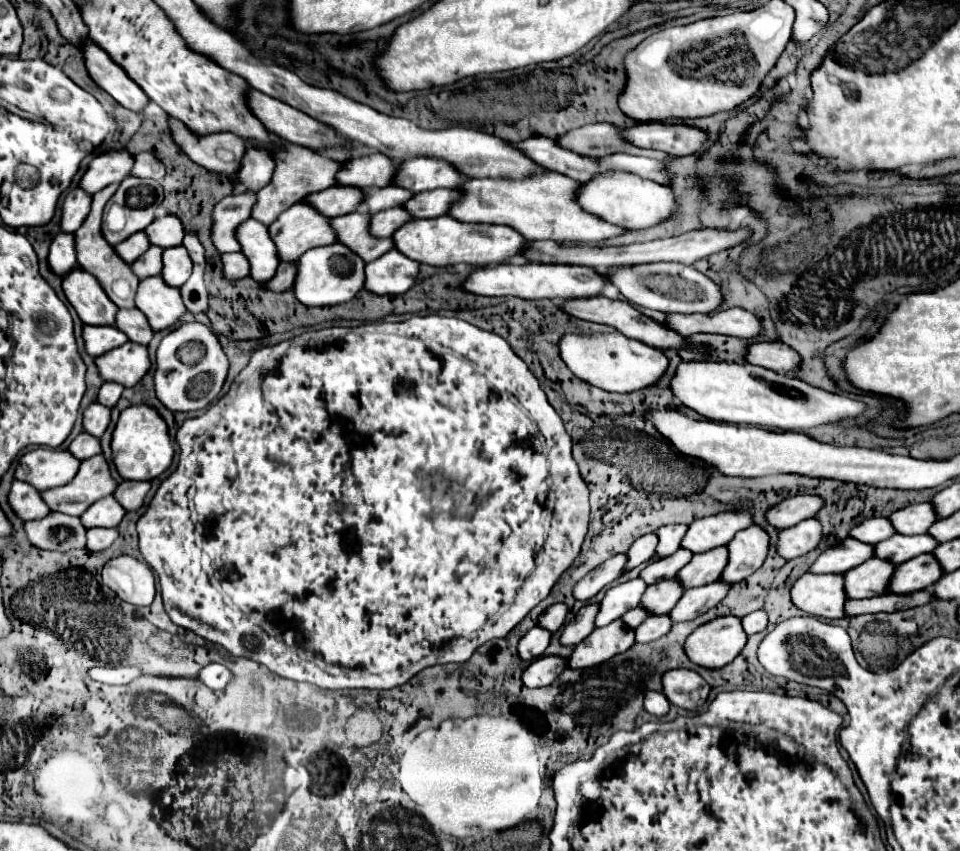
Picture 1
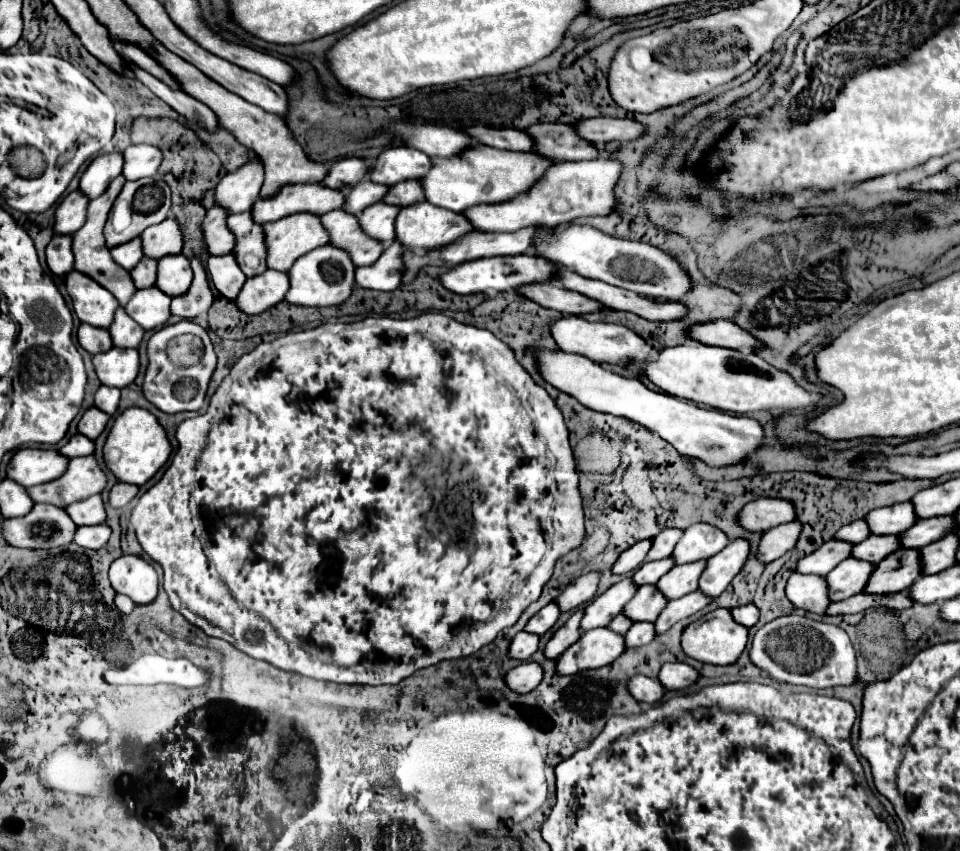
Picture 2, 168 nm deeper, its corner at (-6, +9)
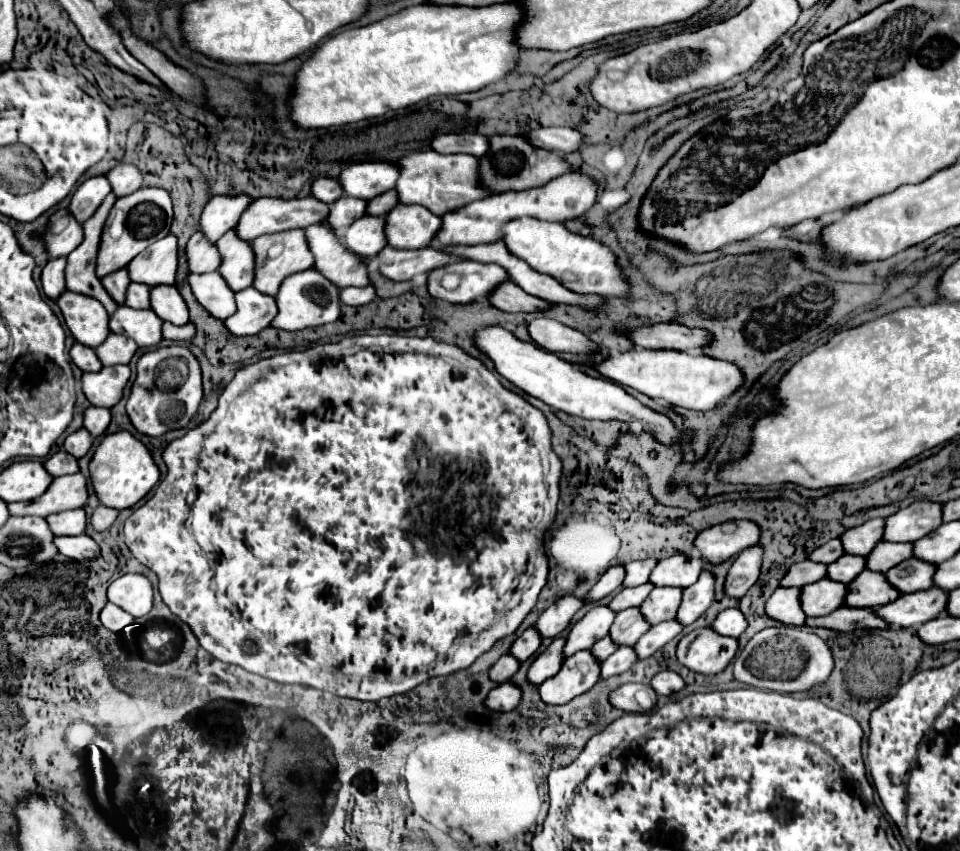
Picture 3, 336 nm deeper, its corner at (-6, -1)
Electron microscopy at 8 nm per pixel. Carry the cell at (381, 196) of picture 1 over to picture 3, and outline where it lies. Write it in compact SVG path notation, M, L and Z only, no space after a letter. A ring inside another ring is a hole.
M340 196L334 204L330 204L330 214L328 214L326 222L334 230L342 232L344 228L348 228L354 222L354 218L364 216L364 210L366 210L364 200L352 198L352 196Z

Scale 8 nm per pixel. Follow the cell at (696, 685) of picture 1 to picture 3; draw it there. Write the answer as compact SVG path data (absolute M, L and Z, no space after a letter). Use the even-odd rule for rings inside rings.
M664 670L664 672L658 672L650 686L656 690L656 694L662 694L662 696L670 696L672 692L678 692L684 688L684 680L680 678L680 674L672 672L672 670Z

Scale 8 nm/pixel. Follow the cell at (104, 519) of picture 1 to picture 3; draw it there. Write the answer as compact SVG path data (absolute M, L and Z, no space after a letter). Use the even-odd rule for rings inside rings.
M82 508L50 514L46 522L54 536L78 536L86 530L86 514Z

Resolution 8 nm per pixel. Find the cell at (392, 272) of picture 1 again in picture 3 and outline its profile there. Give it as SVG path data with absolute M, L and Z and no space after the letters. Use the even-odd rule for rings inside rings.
M372 286L364 288L344 288L340 290L340 302L346 306L364 306L376 298L376 292Z

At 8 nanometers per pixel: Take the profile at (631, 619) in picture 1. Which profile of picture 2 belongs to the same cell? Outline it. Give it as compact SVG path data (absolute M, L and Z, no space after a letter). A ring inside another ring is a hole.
M618 614L618 616L610 622L610 628L612 628L614 632L620 632L620 634L626 634L630 626L632 626L632 620L630 620L628 616L624 616L624 614Z

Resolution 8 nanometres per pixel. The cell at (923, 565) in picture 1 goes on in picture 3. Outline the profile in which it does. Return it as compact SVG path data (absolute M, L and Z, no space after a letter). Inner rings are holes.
M870 570L860 572L846 590L848 592L844 596L844 606L852 608L876 608L894 602L900 596L898 590L892 590L892 586L888 586L884 574L872 574Z

